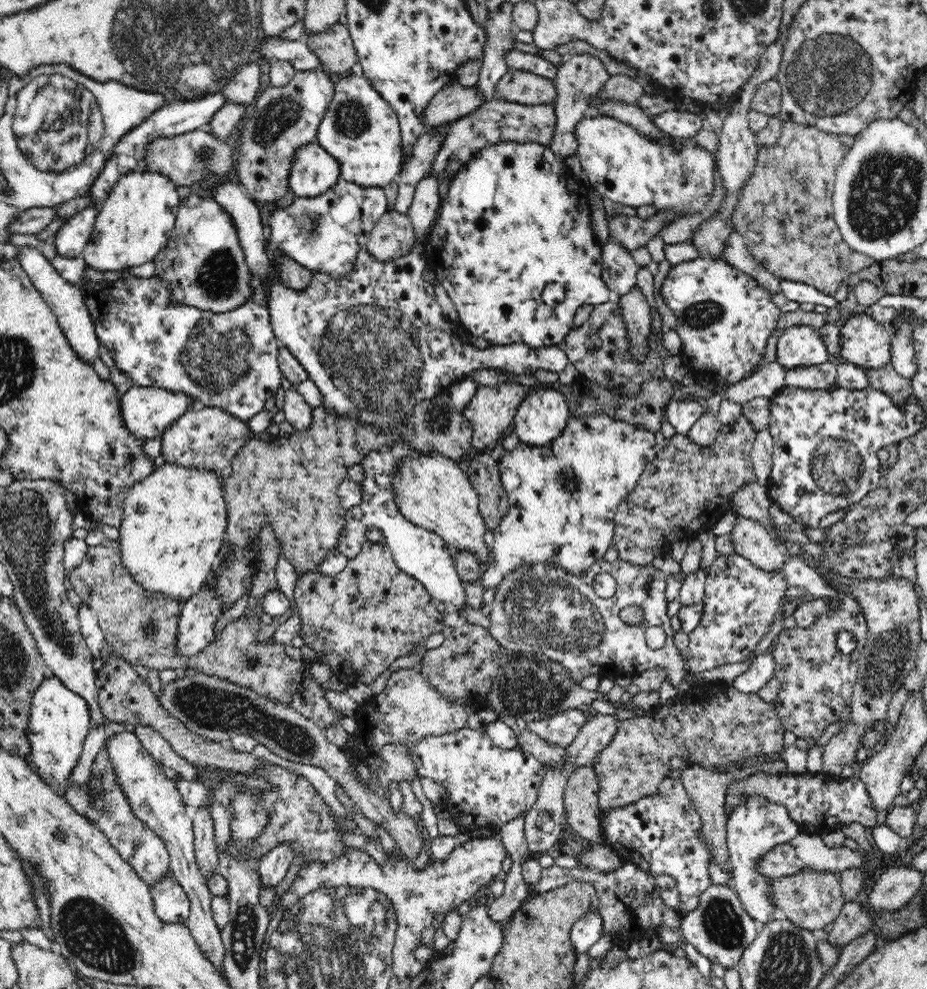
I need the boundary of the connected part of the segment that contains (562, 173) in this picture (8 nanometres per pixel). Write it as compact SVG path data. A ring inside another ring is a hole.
M534 141L524 143L503 142L483 148L474 159L468 161L467 167L460 170L451 180L449 191L444 199L441 217L432 230L424 238L427 266L436 275L436 282L444 286L450 299L458 311L459 321L469 336L482 336L490 341L491 346L526 345L538 349L544 347L561 346L563 339L574 328L572 320L576 311L583 304L602 305L610 302L614 296L611 290L602 281L601 248L592 231L590 219L591 206L587 188L574 180L572 172L550 149L550 146L541 145ZM558 283L564 287L566 298L556 306L546 306L541 295L547 284Z

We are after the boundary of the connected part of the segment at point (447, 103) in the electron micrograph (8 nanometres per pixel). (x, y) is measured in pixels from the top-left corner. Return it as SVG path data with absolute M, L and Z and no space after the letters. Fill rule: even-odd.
M454 82L432 97L423 112L425 124L432 127L436 124L452 122L480 108L484 101L486 100L483 99L483 94L477 85L462 86Z

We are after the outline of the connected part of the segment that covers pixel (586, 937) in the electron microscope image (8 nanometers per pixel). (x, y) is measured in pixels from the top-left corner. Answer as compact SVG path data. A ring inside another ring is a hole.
M592 911L579 918L570 930L570 943L576 954L584 954L602 935L602 917Z

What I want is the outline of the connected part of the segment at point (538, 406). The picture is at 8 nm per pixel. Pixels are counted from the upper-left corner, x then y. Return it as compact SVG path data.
M540 387L520 404L514 420L514 433L521 443L549 445L566 428L571 413L563 394L556 388Z

